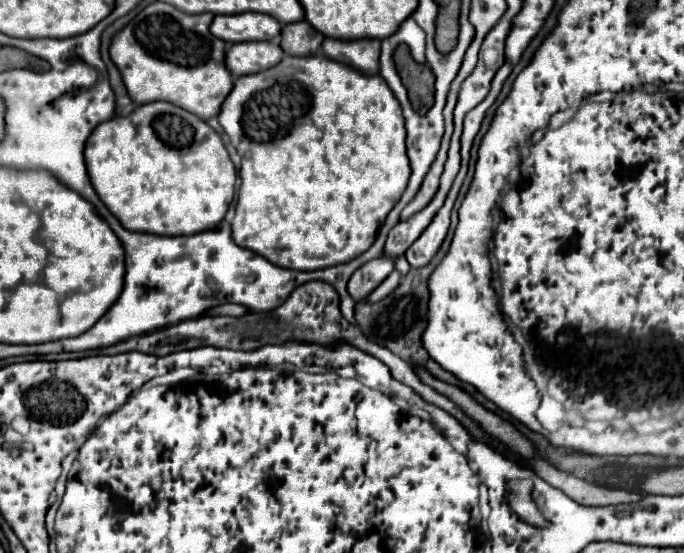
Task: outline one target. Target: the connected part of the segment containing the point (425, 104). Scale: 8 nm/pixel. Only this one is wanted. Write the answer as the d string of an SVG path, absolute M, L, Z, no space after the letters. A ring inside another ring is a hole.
M400 44L394 52L394 62L402 84L410 92L410 102L416 112L428 112L434 102L434 74L428 64L418 64L406 44Z

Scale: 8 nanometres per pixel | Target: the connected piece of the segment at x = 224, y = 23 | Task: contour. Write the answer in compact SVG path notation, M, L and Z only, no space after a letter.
M242 12L230 16L214 16L210 32L224 42L274 40L280 36L280 22L268 14Z

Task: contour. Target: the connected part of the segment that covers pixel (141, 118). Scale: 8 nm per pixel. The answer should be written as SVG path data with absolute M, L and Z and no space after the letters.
M150 102L138 106L128 116L116 116L98 124L86 142L84 158L98 196L120 224L134 232L176 236L214 228L234 198L236 170L222 138L204 120L170 102Z

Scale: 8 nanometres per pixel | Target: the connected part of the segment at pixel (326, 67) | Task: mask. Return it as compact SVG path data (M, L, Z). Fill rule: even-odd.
M324 54L302 56L302 58L300 56L284 56L276 66L272 66L264 72L240 76L234 82L232 92L228 94L228 98L222 104L218 122L242 158L242 168L240 168L242 184L238 190L236 216L232 220L232 238L238 246L258 252L268 262L278 264L280 268L320 270L320 268L330 268L336 264L350 262L356 256L360 256L362 252L366 252L370 248L370 244L374 242L378 228L384 224L386 214L400 200L400 196L406 188L406 180L410 178L410 162L408 162L406 148L404 148L404 140L406 140L404 116L402 116L402 108L400 108L394 92L388 88L386 80L382 80L382 76L378 76L378 74L374 74L374 76L362 74L360 70L356 70L348 64L330 60Z

